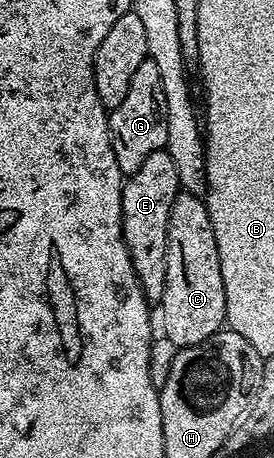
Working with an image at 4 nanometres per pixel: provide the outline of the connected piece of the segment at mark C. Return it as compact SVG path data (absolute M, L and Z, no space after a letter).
M189 192L177 194L171 203L171 219L167 235L167 283L159 303L160 332L178 349L211 339L226 328L227 295L223 291L223 271L219 267L219 247L211 227L209 212L200 196Z

